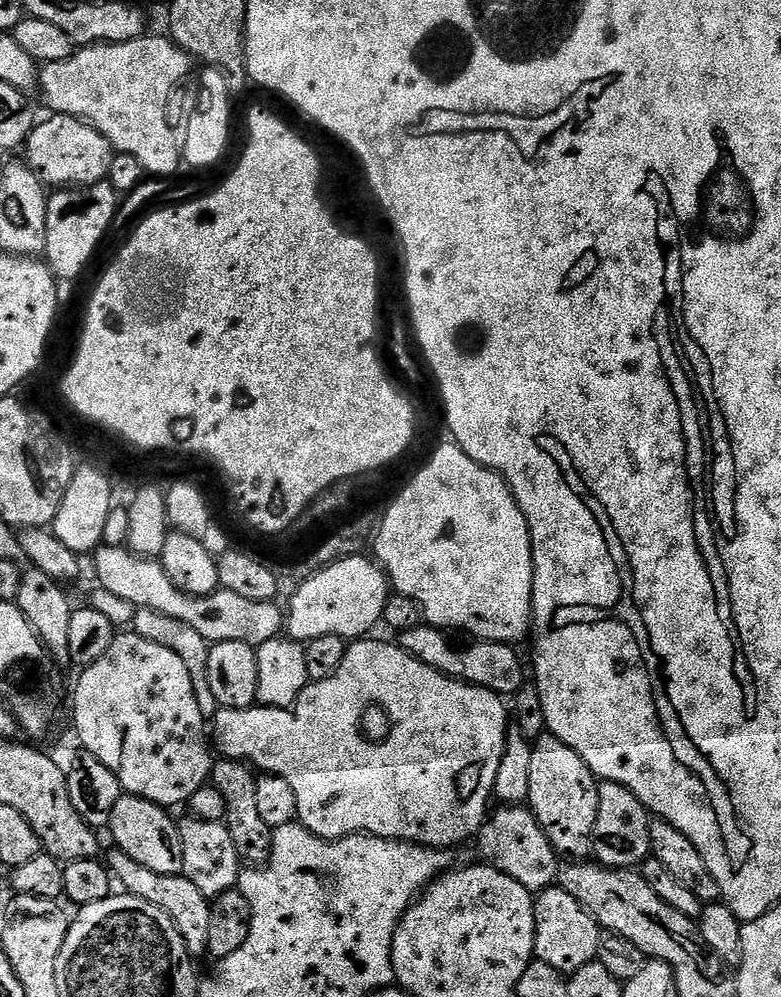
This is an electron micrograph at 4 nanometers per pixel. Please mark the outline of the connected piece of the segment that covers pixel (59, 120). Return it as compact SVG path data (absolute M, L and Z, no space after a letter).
M49 115L49 120L44 120L35 125L28 136L26 145L26 162L35 170L37 176L45 185L60 190L65 186L87 186L89 184L105 183L110 174L110 162L114 162L116 152L105 136L97 130L93 124L86 124L74 116Z

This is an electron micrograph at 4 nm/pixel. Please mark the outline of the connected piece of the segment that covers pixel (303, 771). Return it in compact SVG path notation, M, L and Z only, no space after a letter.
M360 638L355 642L349 643L346 650L346 658L342 658L342 666L338 666L338 670L330 678L325 680L314 680L308 683L302 690L302 694L296 700L296 703L291 708L261 708L253 706L250 708L220 708L216 715L210 720L210 740L214 745L215 751L219 753L225 760L238 760L253 769L259 770L261 773L277 776L278 778L286 778L294 790L294 794L298 798L298 820L304 827L308 828L316 836L320 836L323 840L341 840L347 836L359 836L367 834L369 836L377 836L383 840L406 840L409 844L422 844L425 848L438 848L441 850L456 850L459 849L459 844L464 844L468 839L475 837L483 826L486 817L489 815L490 807L488 808L488 799L493 799L494 793L492 787L494 786L494 778L498 778L498 766L502 766L502 754L506 746L506 738L508 737L508 729L510 727L510 712L504 709L505 701L497 692L491 692L485 688L479 688L473 684L466 684L463 680L454 680L451 676L444 676L438 670L434 670L430 666L426 666L422 662L418 662L410 653L405 652L403 648L397 646L395 643L383 644L380 640L372 640L373 638Z

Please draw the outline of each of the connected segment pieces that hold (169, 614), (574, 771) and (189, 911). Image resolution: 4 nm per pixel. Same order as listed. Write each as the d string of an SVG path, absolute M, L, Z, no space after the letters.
M101 546L94 553L96 559L96 576L99 587L105 588L110 594L118 594L118 598L126 598L126 602L136 605L137 609L149 608L158 614L166 614L166 618L178 618L178 622L186 622L202 634L212 644L218 642L246 642L250 645L270 642L275 636L281 635L286 624L286 616L279 603L267 600L266 602L250 602L250 598L242 598L230 590L220 588L205 596L193 596L190 592L181 592L174 582L166 574L166 570L160 565L159 559L138 556L127 547Z
M551 734L532 741L530 754L530 794L526 804L531 808L538 826L550 838L552 849L561 857L584 862L592 856L594 822L598 822L598 790L600 784L590 766Z
M115 846L109 847L108 860L106 859L106 867L112 873L115 883L120 884L125 893L129 896L137 896L146 902L150 902L154 906L158 906L158 910L162 910L174 922L174 926L178 930L178 934L182 934L184 945L188 947L189 953L193 957L204 956L208 950L208 939L210 938L210 910L212 905L209 897L202 894L202 890L198 890L198 886L194 886L194 882L190 882L190 878L186 878L183 874L175 876L174 874L154 874L154 870L146 870L146 866L134 862L134 858L130 858L130 854L126 854L122 849Z

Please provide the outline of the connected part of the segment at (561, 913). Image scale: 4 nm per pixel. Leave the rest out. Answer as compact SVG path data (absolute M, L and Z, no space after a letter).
M559 886L544 889L535 897L536 901L536 951L535 959L546 962L546 966L554 966L554 970L565 974L571 974L578 971L582 966L593 963L600 954L600 937L602 929L597 924L596 919L590 915L583 906L574 898L570 898L570 894L566 894L566 890L562 890Z

